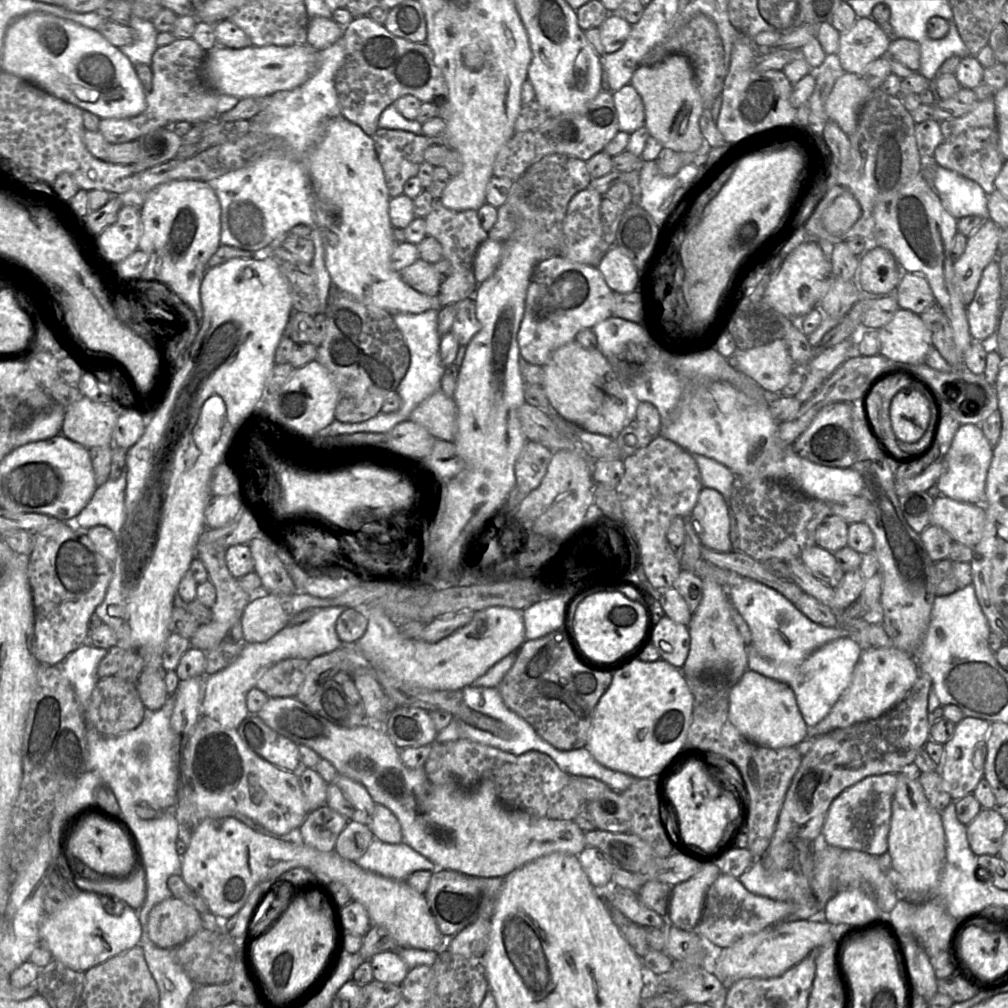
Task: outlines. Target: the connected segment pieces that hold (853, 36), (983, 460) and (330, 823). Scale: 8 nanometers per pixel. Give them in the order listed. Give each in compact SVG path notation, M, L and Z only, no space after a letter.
M857 18L849 30L840 33L837 56L842 71L861 75L886 52L890 41L874 19Z
M960 425L942 456L945 469L936 482L939 493L954 500L985 505L986 479L993 457L993 447L983 434L980 425Z
M327 805L309 812L297 829L297 837L318 851L331 852L349 820Z

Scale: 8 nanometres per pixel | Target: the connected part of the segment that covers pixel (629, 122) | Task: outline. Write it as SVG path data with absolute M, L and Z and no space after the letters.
M628 84L613 93L618 113L619 131L632 134L645 125L645 109L641 96Z

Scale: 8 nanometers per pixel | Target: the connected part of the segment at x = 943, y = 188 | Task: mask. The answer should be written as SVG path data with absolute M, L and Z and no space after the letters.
M937 165L930 183L943 206L955 219L965 216L989 219L988 195L977 182Z

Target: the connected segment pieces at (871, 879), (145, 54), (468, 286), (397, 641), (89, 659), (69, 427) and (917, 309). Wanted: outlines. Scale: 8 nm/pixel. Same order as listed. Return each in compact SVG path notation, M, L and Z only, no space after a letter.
M822 834L814 841L814 854L817 855L817 868L813 878L813 890L821 903L822 913L826 903L848 886L858 886L862 881L872 884L881 914L891 912L899 898L892 880L889 879L890 856L887 853L873 856L865 852L829 846Z
M131 14L129 26L137 33L137 40L130 44L119 47L119 50L134 65L145 64L150 66L152 57L156 49L156 37L158 31L155 29L152 21L143 20Z
M434 200L431 212L425 217L428 236L439 241L443 249L443 257L452 266L451 275L440 286L438 300L440 306L455 304L465 298L473 298L478 287L474 276L474 257L476 252L486 239L489 238L479 221L478 211L463 210L454 211L446 208L440 200Z
M358 605L354 609L367 618L367 629L358 640L358 649L386 694L402 684L435 691L462 690L508 654L517 652L526 640L523 612L507 607L475 611L468 624L435 643L403 636L379 605Z
M84 644L59 664L62 673L73 686L83 712L99 681L98 665L107 653L107 649Z
M82 396L66 407L61 434L88 449L96 446L113 445L112 432L117 417L118 411L111 403L98 403Z
M906 272L893 294L899 308L918 315L935 303L934 293L927 279L918 273Z

